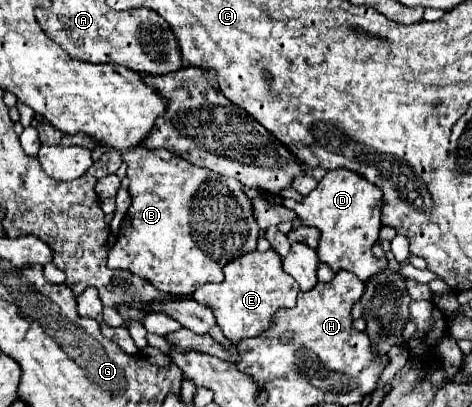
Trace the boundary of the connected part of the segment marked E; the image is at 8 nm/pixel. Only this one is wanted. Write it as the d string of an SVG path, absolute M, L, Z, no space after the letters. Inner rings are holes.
M272 249L266 253L250 251L248 255L240 255L240 259L224 267L224 275L226 279L222 283L208 283L196 289L192 299L214 311L222 333L234 343L266 331L272 323L272 315L280 307L294 307L300 293L296 281L282 269L282 259Z

